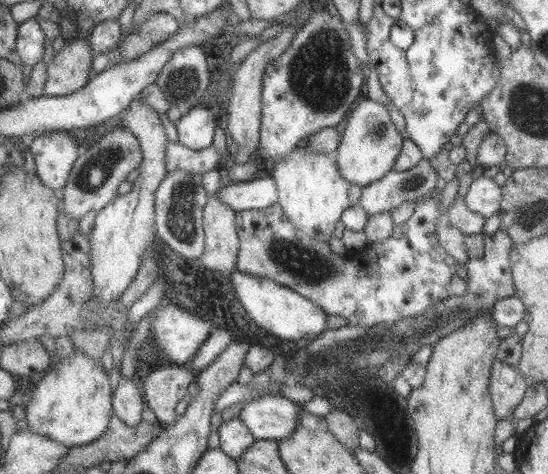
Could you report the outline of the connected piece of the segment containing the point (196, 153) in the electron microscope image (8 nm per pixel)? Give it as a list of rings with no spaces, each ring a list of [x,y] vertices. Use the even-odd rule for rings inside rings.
[[[169,141],[165,153],[168,172],[184,170],[190,173],[204,174],[220,165],[220,150],[212,144],[204,149],[190,149],[179,142]]]

